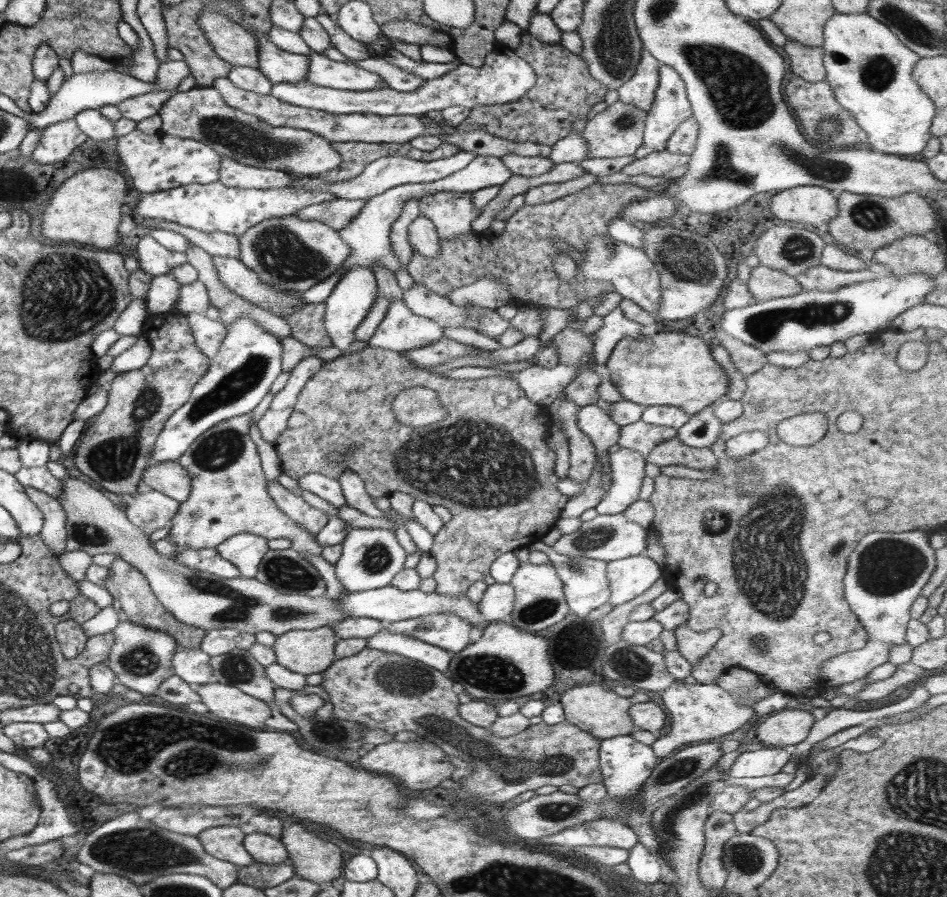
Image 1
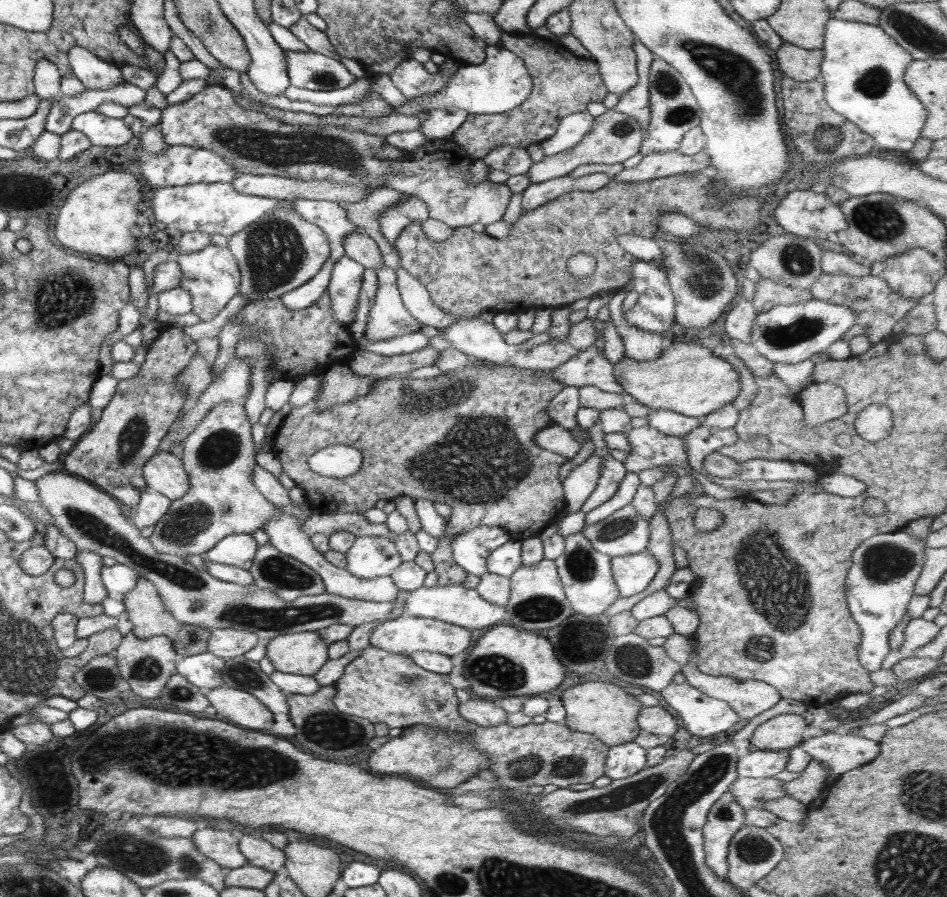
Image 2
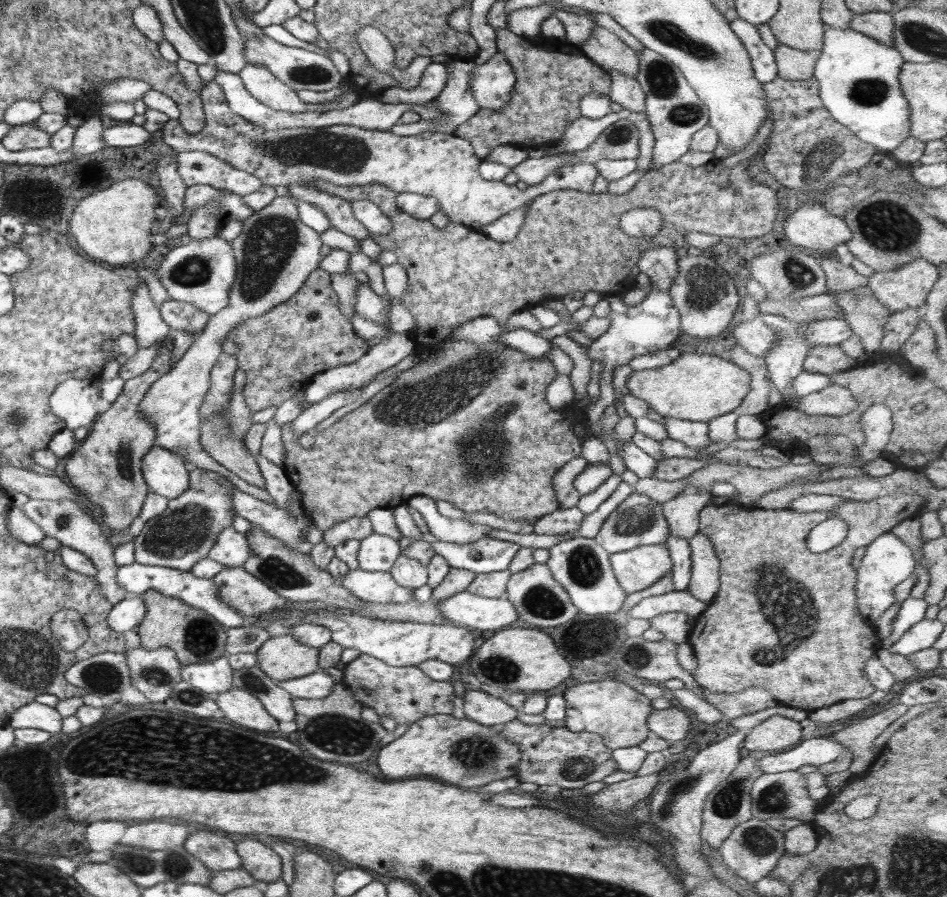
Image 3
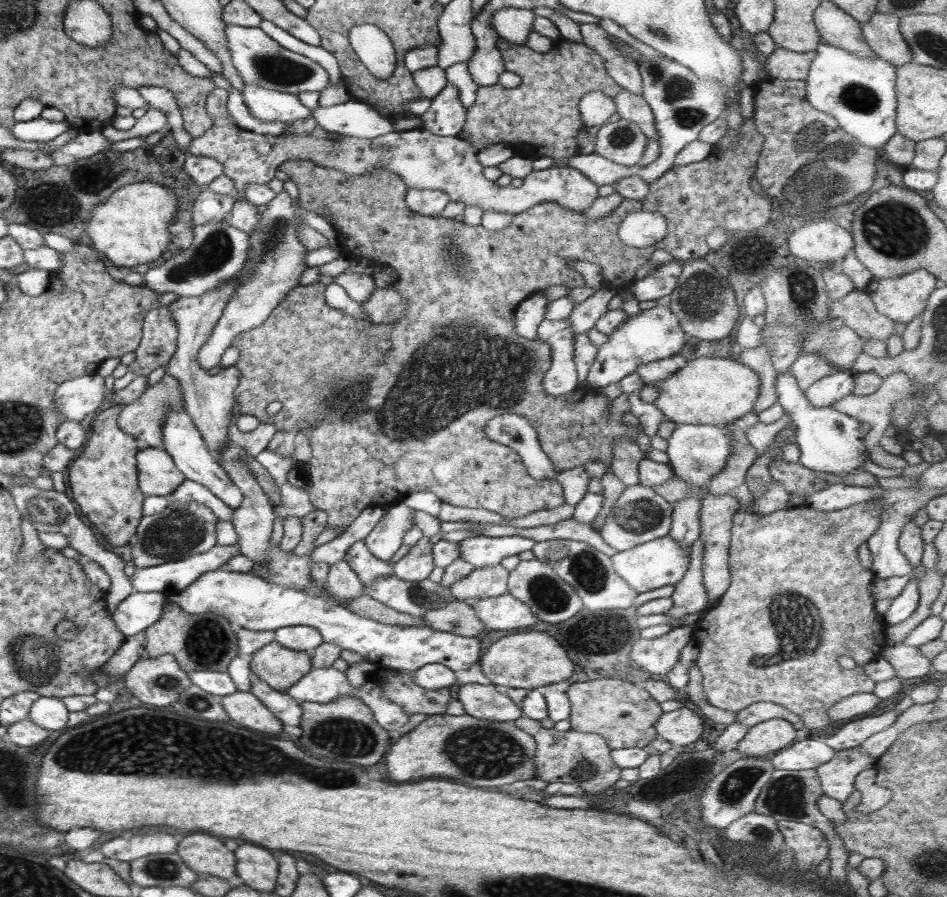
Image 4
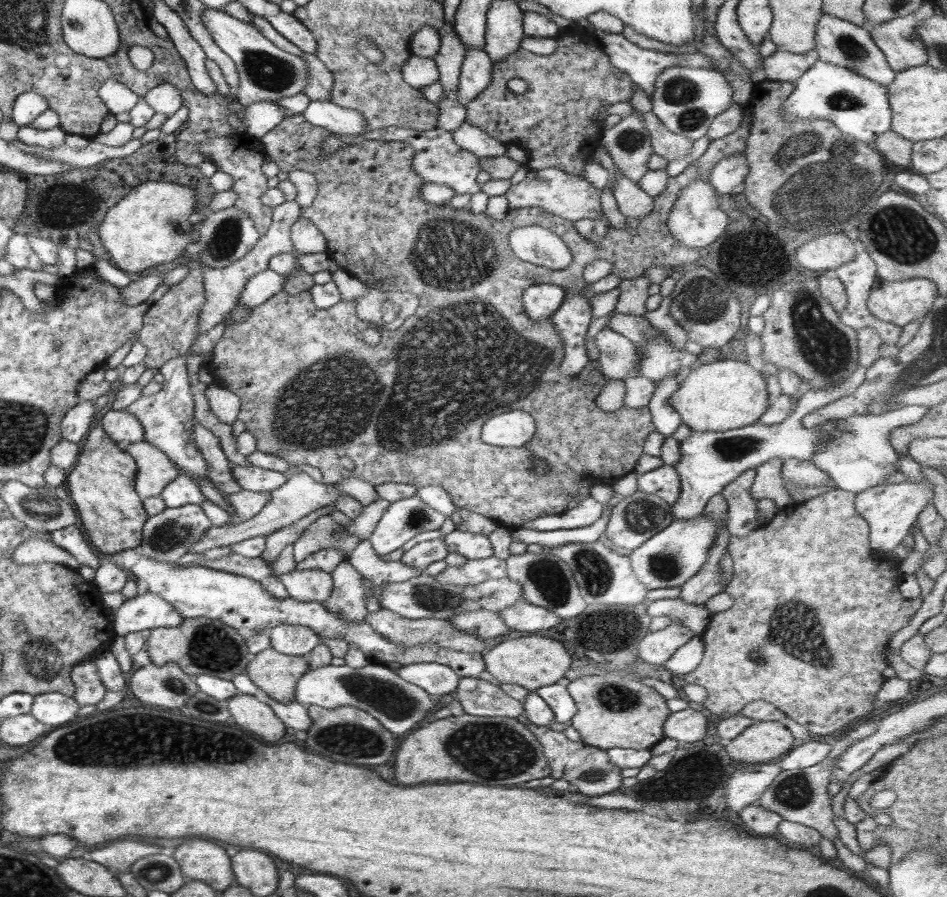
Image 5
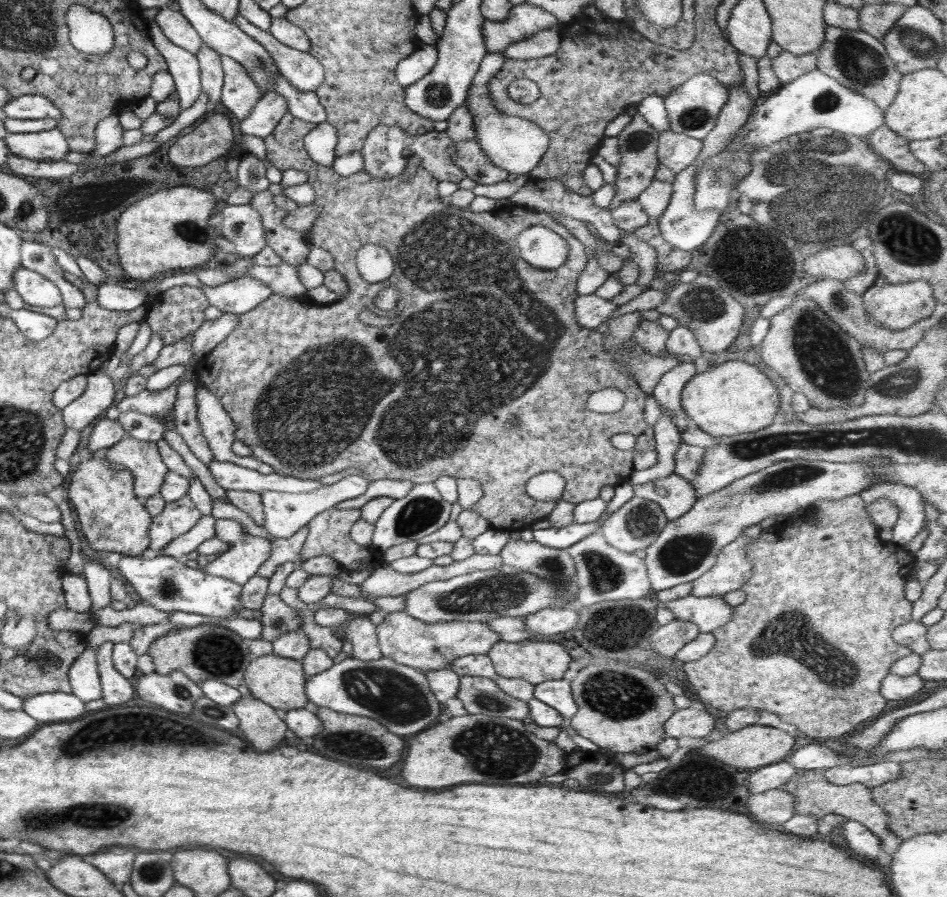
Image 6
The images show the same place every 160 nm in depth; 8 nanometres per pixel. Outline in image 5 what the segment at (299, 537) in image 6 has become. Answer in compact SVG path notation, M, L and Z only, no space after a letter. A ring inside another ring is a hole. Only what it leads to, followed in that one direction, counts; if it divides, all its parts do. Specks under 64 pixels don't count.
M334 505L324 506L316 509L314 512L308 513L306 516L302 516L298 519L298 522L293 522L286 528L269 534L266 537L266 544L261 559L266 563L274 563L278 559L278 555L288 546L294 544L298 537L312 524L317 518L324 515L330 515L334 511L338 510Z

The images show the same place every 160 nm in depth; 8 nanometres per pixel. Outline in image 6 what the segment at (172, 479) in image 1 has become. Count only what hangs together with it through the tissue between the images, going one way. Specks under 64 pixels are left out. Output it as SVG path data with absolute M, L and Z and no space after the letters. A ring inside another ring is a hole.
M124 437L103 451L102 457L132 473L134 494L142 501L160 492L169 471L161 459L157 442Z

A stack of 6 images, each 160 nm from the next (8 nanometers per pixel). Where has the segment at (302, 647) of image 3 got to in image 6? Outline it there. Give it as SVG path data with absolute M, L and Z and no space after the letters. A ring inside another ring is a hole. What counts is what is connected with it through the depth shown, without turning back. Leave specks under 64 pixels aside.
M276 654L252 658L245 670L243 682L251 692L250 696L279 710L300 709L309 701L305 691L305 674L301 661L282 658Z

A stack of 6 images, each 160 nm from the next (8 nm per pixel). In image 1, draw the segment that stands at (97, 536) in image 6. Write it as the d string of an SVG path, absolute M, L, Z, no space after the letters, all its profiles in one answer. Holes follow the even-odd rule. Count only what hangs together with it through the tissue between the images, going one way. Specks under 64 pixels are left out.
M176 311L147 316L141 334L150 344L150 359L138 371L117 374L109 386L106 406L96 416L94 424L86 428L74 455L73 463L76 468L98 482L102 489L120 496L130 494L134 497L138 493L138 481L143 476L145 468L151 463L159 434L162 433L166 422L186 404L194 385L206 374L211 360L196 347L191 330L188 316Z

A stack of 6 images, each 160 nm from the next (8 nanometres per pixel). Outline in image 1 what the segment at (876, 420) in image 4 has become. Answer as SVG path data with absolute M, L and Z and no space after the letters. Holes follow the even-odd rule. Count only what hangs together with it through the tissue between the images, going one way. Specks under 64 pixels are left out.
M797 414L778 424L777 435L792 446L812 446L827 433L826 426L824 414Z

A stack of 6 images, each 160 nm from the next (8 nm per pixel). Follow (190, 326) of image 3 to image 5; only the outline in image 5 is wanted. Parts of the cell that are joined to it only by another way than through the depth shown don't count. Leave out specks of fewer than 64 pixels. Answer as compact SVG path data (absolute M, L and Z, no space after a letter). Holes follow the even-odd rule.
M285 200L280 206L275 206L272 209L272 222L266 234L261 235L259 241L252 247L250 252L224 268L203 267L204 305L202 305L200 315L198 315L198 330L194 341L192 341L192 346L194 346L194 342L200 338L201 334L223 323L227 314L230 314L238 305L240 294L246 288L246 282L249 282L250 278L254 277L255 274L268 269L268 262L270 262L272 256L276 256L281 252L296 254L291 241L291 228L298 220L298 217L301 216L301 207L302 205L296 200Z

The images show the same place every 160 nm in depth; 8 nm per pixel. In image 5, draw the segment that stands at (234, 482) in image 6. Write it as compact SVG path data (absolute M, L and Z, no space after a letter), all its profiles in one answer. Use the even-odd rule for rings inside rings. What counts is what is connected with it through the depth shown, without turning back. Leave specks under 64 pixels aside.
M229 462L231 474L243 491L272 492L280 488L287 481L287 475L280 472L266 470L252 465L240 466Z

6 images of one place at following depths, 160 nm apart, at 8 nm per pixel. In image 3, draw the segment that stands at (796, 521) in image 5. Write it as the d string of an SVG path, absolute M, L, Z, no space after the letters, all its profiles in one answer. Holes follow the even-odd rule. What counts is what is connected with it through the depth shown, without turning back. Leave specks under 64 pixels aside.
M917 492L892 493L886 496L879 496L874 500L860 503L854 500L843 500L835 510L823 510L822 512L796 512L792 509L784 510L768 510L765 508L748 507L738 503L736 499L728 500L724 504L706 505L699 514L699 532L710 537L718 562L720 562L719 581L720 586L716 598L703 610L694 621L694 626L689 631L687 642L694 649L694 656L697 660L697 669L692 672L694 680L710 692L725 692L725 694L733 695L751 686L761 686L770 691L770 694L777 700L778 704L799 708L805 711L814 711L825 706L836 704L846 699L866 698L875 691L874 686L868 680L865 673L865 662L877 654L880 649L881 639L878 637L876 628L870 624L861 614L857 607L856 583L857 570L852 567L852 558L854 550L860 546L868 546L877 536L890 532L893 526L906 519L918 516L920 507L924 499ZM832 517L838 517L844 520L848 525L847 537L838 546L827 550L826 552L813 553L806 546L806 537L816 524L824 522Z

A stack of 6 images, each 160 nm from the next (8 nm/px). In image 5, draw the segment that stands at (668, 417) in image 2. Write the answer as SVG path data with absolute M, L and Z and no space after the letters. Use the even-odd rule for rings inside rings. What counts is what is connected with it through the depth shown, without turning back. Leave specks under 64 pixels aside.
M858 365L854 374L848 380L836 386L827 388L816 388L805 392L795 404L793 414L783 422L767 426L759 422L738 429L726 431L703 431L692 432L688 438L679 441L681 457L674 468L679 474L681 491L678 500L673 504L671 510L678 520L692 520L704 513L708 501L723 488L738 478L740 474L758 468L761 464L772 459L786 460L787 458L798 458L808 460L817 452L821 434L818 426L815 428L802 428L802 418L805 414L835 401L846 395L852 394L866 376L866 367Z

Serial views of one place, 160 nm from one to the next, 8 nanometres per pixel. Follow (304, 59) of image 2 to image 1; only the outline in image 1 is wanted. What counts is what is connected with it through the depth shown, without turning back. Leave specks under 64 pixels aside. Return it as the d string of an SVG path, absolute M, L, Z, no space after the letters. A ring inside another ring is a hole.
M312 51L309 55L308 76L306 81L338 90L383 89L382 77L350 62L336 62L322 53Z

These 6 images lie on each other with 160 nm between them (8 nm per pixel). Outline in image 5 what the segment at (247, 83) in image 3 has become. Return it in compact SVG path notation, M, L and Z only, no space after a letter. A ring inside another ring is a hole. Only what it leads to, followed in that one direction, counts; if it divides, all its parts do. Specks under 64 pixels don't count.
M276 100L253 102L246 106L246 132L248 136L261 139L288 115L292 114L288 114Z

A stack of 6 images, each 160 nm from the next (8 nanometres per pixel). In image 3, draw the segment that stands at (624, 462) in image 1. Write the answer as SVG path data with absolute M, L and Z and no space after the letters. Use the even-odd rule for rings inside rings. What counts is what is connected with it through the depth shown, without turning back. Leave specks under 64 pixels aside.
M622 481L607 500L602 502L602 504L592 512L592 514L584 515L581 527L579 528L576 536L594 538L599 533L605 518L609 514L612 514L612 512L618 508L618 505L621 502L624 502L624 500L631 495L632 491L633 486Z

